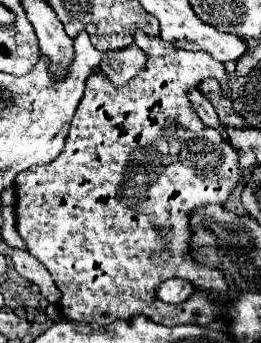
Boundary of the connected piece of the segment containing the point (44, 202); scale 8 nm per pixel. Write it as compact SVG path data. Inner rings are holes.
M181 50L173 56L147 56L145 68L121 88L109 84L103 72L91 72L61 154L47 166L33 166L17 174L17 230L29 254L53 276L61 292L61 314L67 320L111 324L119 318L145 314L163 326L209 326L223 312L225 302L209 298L213 292L229 292L223 272L197 264L189 254L187 214L197 206L223 204L231 188L241 180L237 152L221 140L217 130L203 124L189 100L189 90L199 88L205 78L227 84L229 72L225 64L213 60L207 52ZM169 278L189 280L197 300L181 304L157 300L157 284Z

